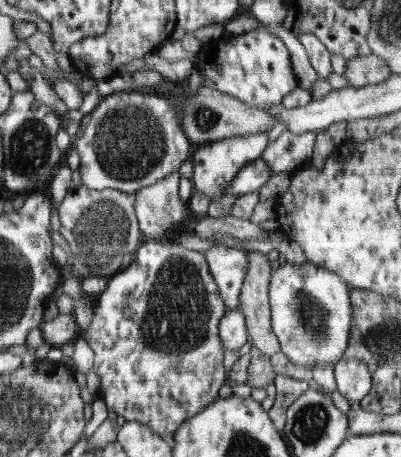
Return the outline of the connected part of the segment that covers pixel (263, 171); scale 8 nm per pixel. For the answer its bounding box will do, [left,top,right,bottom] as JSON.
[225,157,272,195]

